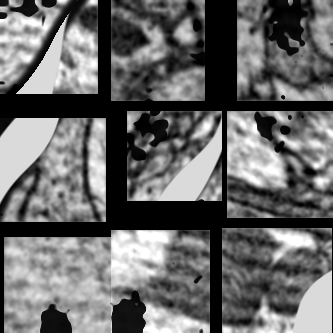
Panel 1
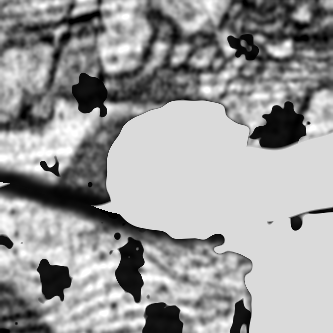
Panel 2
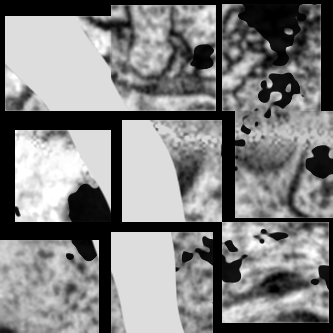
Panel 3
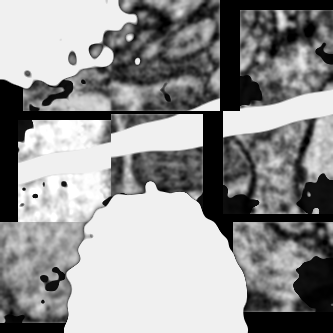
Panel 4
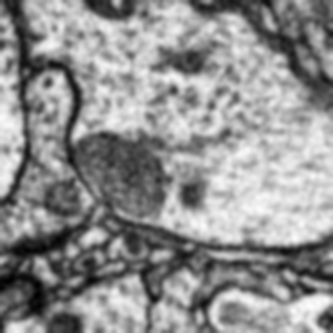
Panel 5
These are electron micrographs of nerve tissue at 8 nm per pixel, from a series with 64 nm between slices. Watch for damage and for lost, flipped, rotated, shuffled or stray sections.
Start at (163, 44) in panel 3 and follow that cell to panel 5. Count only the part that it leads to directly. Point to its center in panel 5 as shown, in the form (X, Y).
(172, 327)

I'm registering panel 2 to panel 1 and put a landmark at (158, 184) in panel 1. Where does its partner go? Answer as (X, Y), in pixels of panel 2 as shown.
(256, 85)

